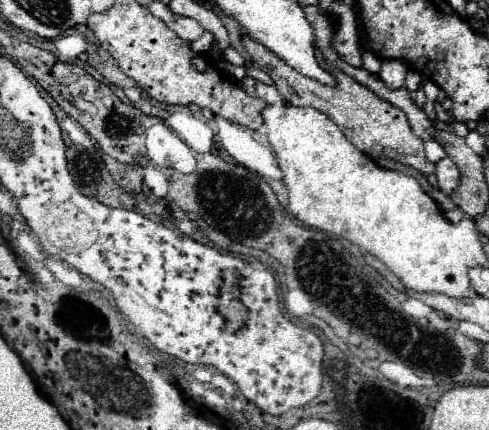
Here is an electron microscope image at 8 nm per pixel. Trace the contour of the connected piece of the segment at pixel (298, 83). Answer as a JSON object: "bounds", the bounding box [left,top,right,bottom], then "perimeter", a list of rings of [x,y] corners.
{"bounds":[244,37,434,175],"perimeter":[[[244,37],[244,47],[246,51],[252,55],[252,61],[254,61],[254,67],[260,67],[262,71],[266,71],[274,85],[278,87],[278,93],[280,97],[288,103],[288,105],[308,105],[308,107],[314,107],[318,111],[324,111],[340,129],[342,133],[352,141],[352,145],[356,145],[362,153],[370,155],[372,159],[378,159],[378,157],[388,157],[388,159],[394,159],[398,163],[404,163],[404,165],[410,165],[418,171],[422,171],[424,175],[430,175],[434,173],[434,163],[430,163],[424,155],[424,141],[420,137],[416,137],[408,125],[408,119],[406,115],[390,105],[388,101],[382,101],[378,95],[374,95],[370,89],[366,89],[364,85],[358,85],[358,81],[354,81],[352,77],[348,77],[346,73],[334,69],[320,51],[316,51],[316,57],[320,61],[320,65],[334,73],[336,79],[338,79],[338,87],[328,87],[328,85],[322,85],[314,79],[308,79],[304,77],[302,73],[298,73],[296,69],[290,69],[290,65],[286,65],[282,59],[274,57],[274,53],[270,53],[264,45],[260,45],[258,41],[254,41],[252,37]]]}

